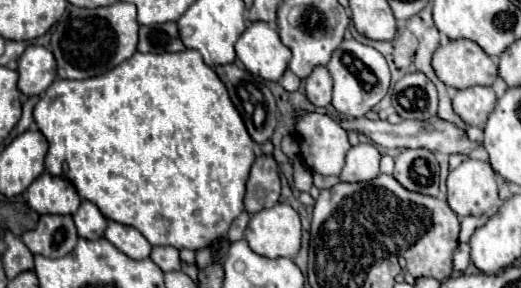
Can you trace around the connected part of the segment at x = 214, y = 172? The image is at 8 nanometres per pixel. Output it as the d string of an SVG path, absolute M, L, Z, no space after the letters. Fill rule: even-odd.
M186 49L180 53L134 53L128 61L120 63L118 67L110 69L104 75L82 79L82 81L68 81L56 79L50 89L46 89L44 97L34 107L34 121L42 135L48 139L48 155L46 155L46 169L50 175L66 177L76 189L78 195L86 201L94 201L106 219L118 221L122 225L136 227L150 245L170 245L176 249L204 249L214 239L222 237L230 223L244 211L242 199L246 189L246 179L250 167L254 163L254 141L250 139L244 121L236 107L232 105L224 83L218 79L212 67L202 61L202 55L194 49Z

